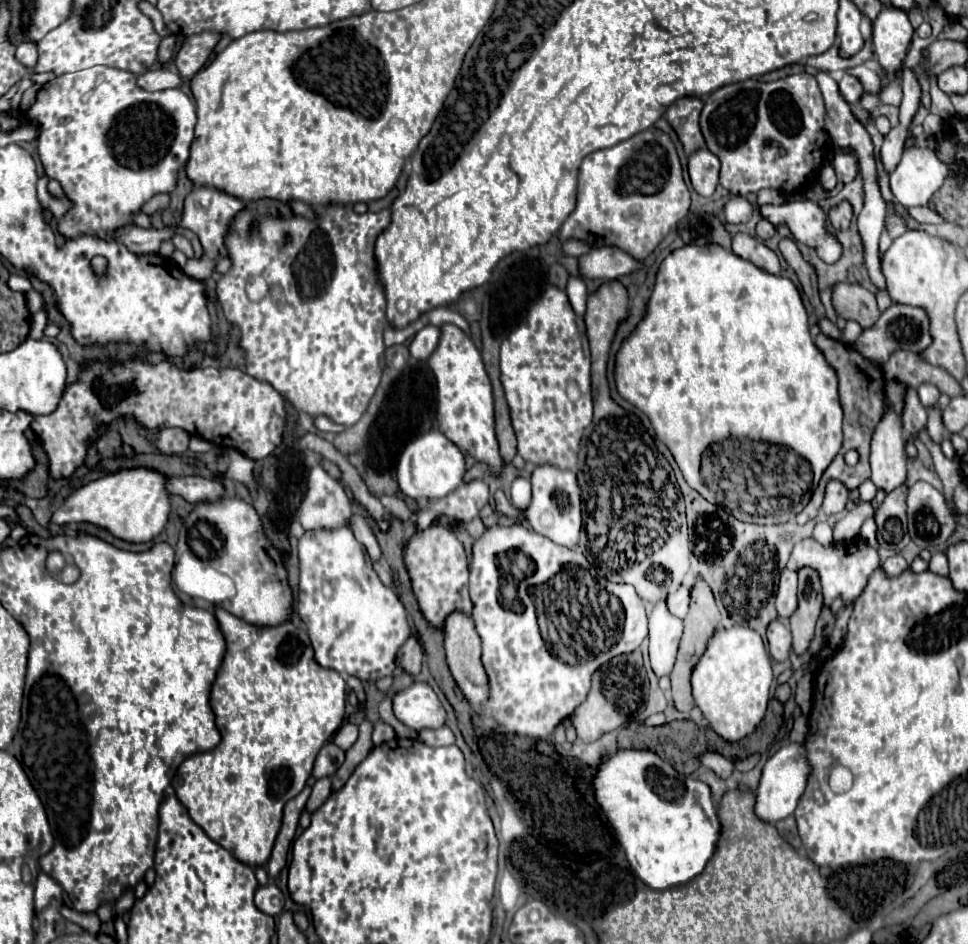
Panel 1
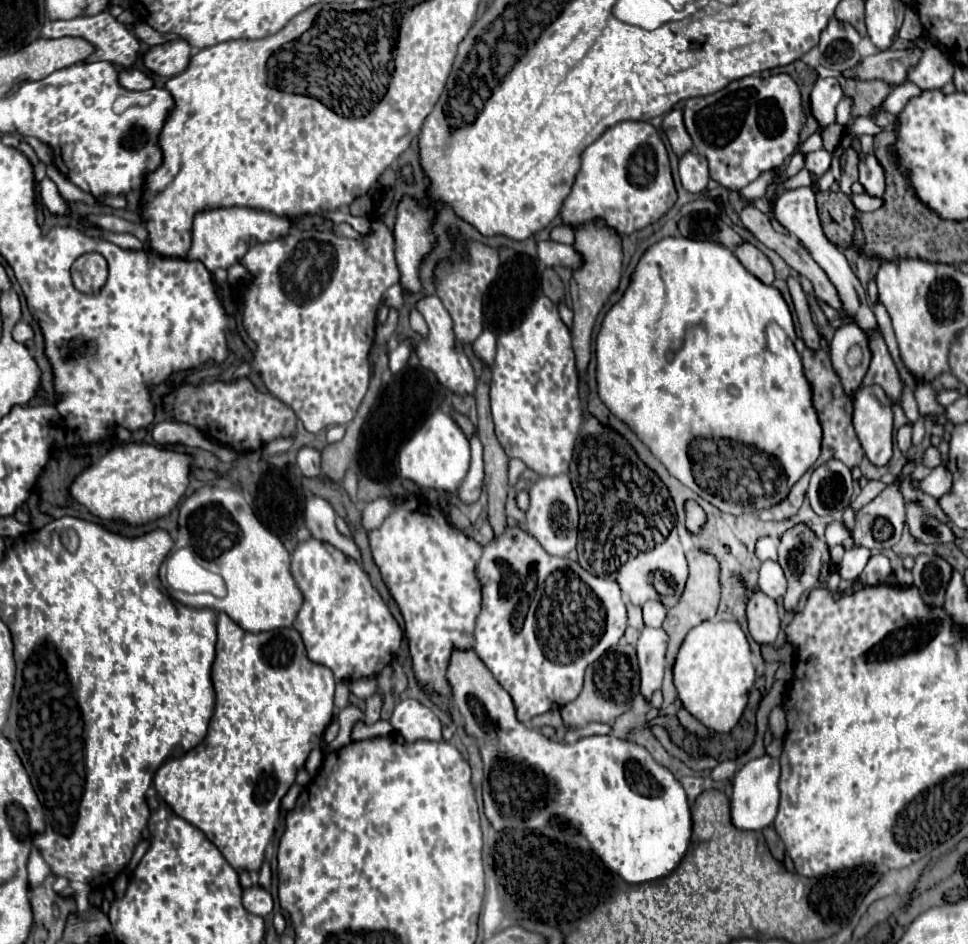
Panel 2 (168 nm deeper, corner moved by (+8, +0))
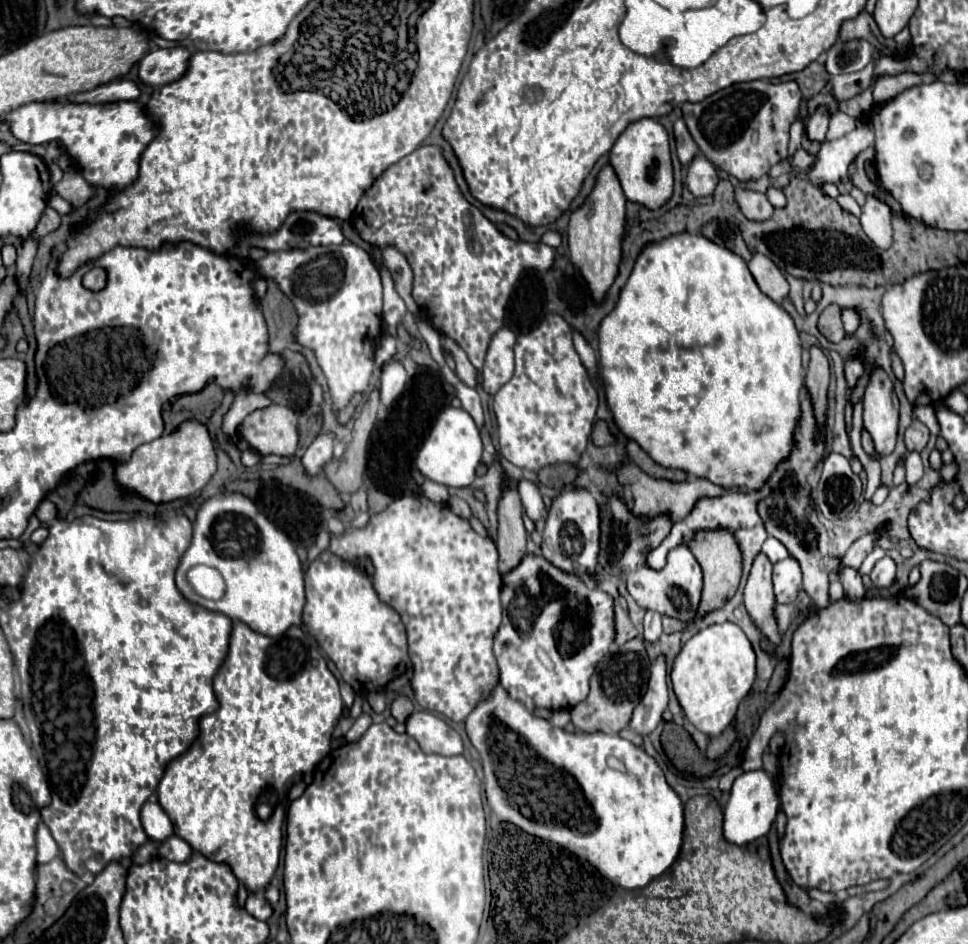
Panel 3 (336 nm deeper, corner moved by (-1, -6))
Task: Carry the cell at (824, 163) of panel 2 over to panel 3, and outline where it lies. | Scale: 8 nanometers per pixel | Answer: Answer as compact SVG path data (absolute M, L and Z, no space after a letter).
M797 149L797 151L793 153L791 161L793 161L793 165L795 165L797 169L801 169L801 171L805 171L805 169L809 169L809 167L815 165L815 157L811 157L809 153L805 153L803 149Z

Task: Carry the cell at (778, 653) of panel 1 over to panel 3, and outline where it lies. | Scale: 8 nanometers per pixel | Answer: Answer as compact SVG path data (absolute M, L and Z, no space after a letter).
M759 553L753 561L747 585L745 585L745 607L757 627L767 635L771 643L779 643L779 633L775 625L775 601L773 601L773 583L771 583L771 561L765 553Z

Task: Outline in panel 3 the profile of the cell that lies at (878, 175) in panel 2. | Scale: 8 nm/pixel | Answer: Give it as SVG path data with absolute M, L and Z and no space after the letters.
M867 195L867 203L861 209L861 229L879 249L891 247L891 211L875 195Z

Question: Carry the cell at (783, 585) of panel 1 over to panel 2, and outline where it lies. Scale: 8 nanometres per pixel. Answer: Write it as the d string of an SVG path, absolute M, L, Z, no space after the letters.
M764 561L760 567L760 591L772 599L778 599L786 593L784 571L776 561Z

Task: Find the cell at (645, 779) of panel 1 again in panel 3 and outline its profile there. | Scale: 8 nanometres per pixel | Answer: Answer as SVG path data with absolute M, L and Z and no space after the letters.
M497 685L497 689L493 691L493 695L489 699L481 701L481 705L477 705L477 709L473 709L473 713L465 719L465 727L467 727L467 735L473 743L473 747L481 755L483 773L485 773L485 783L483 785L485 785L485 793L487 793L487 803L489 803L491 811L499 817L499 821L509 821L509 823L521 827L523 831L527 831L529 835L541 837L545 841L551 841L551 843L557 843L557 845L569 849L577 857L589 861L611 883L617 883L625 889L645 887L653 877L659 877L677 859L677 853L679 853L681 841L683 841L683 803L679 801L677 793L667 785L667 781L663 777L663 771L659 769L655 759L649 757L641 747L633 745L631 741L627 741L619 735L607 735L603 731L597 731L597 733L569 733L565 729L559 729L553 723L549 723L547 719L541 719L541 717L535 717L533 713L529 713L525 709L525 705L521 705L519 701L513 701L501 685Z

